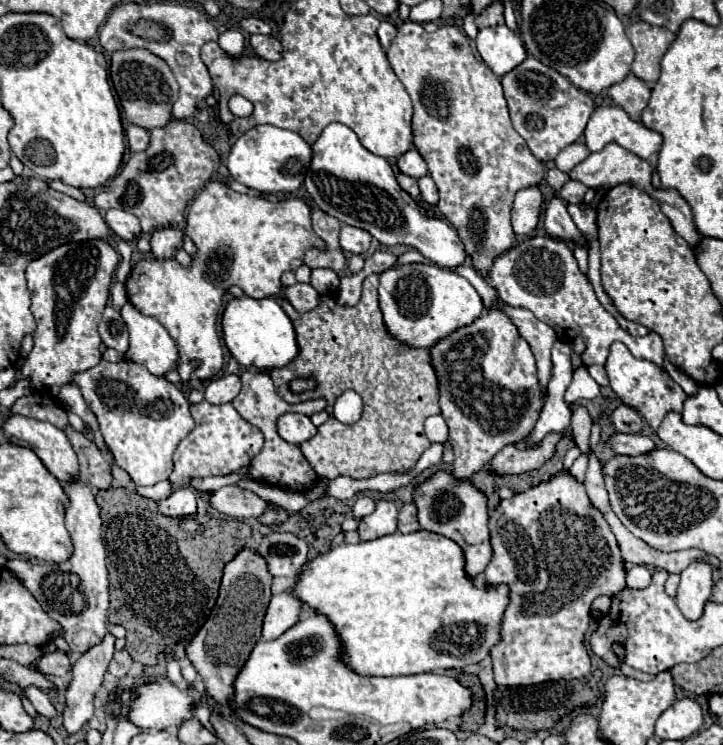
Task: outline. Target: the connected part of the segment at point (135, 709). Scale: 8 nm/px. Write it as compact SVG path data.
M156 681L138 689L138 699L122 709L122 715L142 729L166 729L190 719L190 709L202 693L180 689L168 681Z

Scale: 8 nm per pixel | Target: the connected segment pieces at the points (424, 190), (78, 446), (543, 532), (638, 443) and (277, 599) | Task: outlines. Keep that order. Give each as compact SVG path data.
M430 175L420 177L420 179L418 179L418 185L420 185L422 199L424 199L428 205L436 205L436 203L438 203L438 187L436 187L436 183L432 181L432 177L430 177Z
M66 427L66 435L78 455L80 475L96 489L110 489L112 487L112 463L106 459L100 449L88 441L80 431Z
M560 473L556 479L548 479L542 481L536 487L530 487L524 493L516 493L512 499L504 499L500 501L500 505L490 513L490 541L492 541L492 561L488 563L484 577L486 583L494 585L494 583L506 583L510 587L510 605L504 613L504 621L502 621L502 641L492 649L492 661L494 661L494 677L496 683L500 687L524 687L524 685L536 685L536 683L544 683L544 681L556 681L556 679L584 679L590 673L590 657L588 651L584 647L584 633L590 627L590 605L598 595L614 595L620 589L626 587L624 577L624 561L620 555L620 547L616 543L616 537L612 535L612 529L608 527L608 521L604 519L604 515L600 515L600 509L592 507L592 501L586 495L586 487L584 483L576 481L570 473Z
M612 433L606 441L606 447L612 449L616 455L642 455L652 451L656 445L652 439L644 435L626 435L626 433Z
M292 589L274 595L268 605L266 617L264 617L262 637L266 641L280 637L286 629L290 629L300 619L300 613L302 613L300 599L296 599L296 595L292 595Z

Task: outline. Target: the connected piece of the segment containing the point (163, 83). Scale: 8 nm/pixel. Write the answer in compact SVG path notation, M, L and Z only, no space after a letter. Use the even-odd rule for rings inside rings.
M146 49L116 51L112 53L110 79L118 93L120 105L124 107L124 115L130 123L144 127L148 131L156 127L166 127L170 123L172 105L178 99L178 83L166 61L162 61Z

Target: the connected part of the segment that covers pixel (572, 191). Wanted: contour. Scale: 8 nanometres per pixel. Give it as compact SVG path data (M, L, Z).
M572 179L568 183L564 183L564 187L558 191L558 195L566 203L574 203L574 205L580 205L582 203L584 193L586 193L586 185L582 185L580 181L572 181Z

